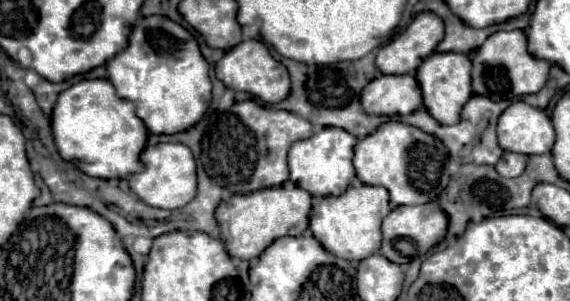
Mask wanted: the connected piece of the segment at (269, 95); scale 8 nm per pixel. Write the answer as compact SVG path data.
M256 39L242 41L240 45L226 51L224 57L216 63L214 71L216 71L216 77L228 89L252 93L254 97L258 97L264 103L280 103L290 91L290 79L288 79L286 67L270 55L268 47L262 41L256 41Z

